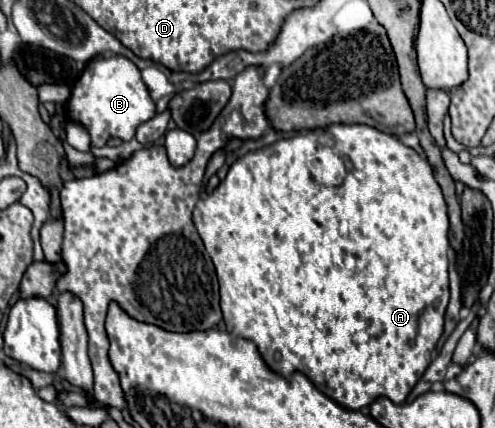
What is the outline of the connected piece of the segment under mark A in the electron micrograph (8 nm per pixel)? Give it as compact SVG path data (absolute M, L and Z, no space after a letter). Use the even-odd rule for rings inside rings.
M337 123L323 129L303 131L239 157L231 165L225 181L197 203L193 209L193 221L217 271L227 331L253 341L275 373L289 377L293 371L301 371L321 393L345 409L363 409L377 397L387 397L393 403L403 403L407 399L409 391L431 363L431 349L435 349L443 333L445 307L449 301L449 219L443 193L427 159L403 145L397 137L381 133L369 125ZM327 135L331 137L331 145L323 143Z

